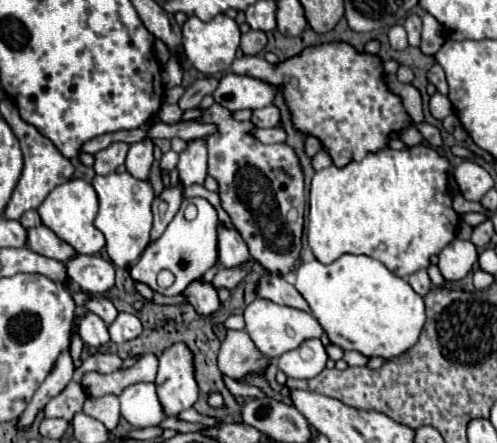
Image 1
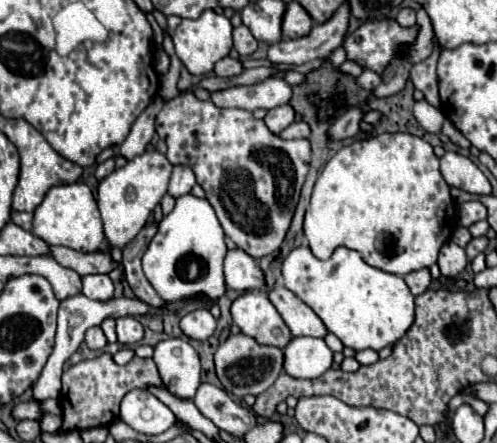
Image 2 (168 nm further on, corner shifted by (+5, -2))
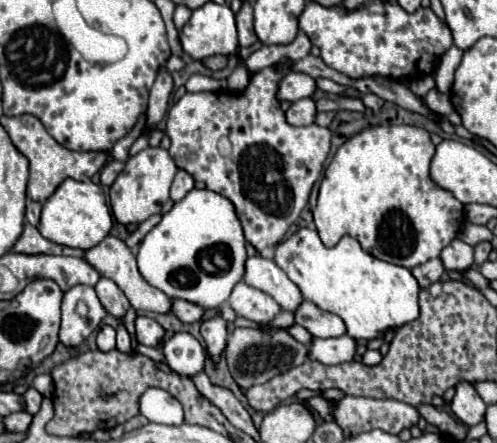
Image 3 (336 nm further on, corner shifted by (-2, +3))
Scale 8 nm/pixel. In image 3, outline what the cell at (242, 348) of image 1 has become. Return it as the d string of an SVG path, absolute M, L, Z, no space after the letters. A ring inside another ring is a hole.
M238 327L232 331L232 335L228 337L226 343L226 361L228 361L228 369L232 373L232 379L246 391L254 385L262 385L266 381L270 381L272 377L302 365L308 357L308 347L298 343L294 337L290 337L284 329L244 329Z

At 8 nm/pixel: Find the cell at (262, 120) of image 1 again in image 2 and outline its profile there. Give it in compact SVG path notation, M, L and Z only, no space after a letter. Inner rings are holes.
M289 104L279 106L279 108L273 108L273 110L269 110L267 116L265 116L267 128L269 128L271 132L275 132L275 134L279 134L281 130L285 130L289 124L293 124L293 120L295 120L295 110L293 110Z

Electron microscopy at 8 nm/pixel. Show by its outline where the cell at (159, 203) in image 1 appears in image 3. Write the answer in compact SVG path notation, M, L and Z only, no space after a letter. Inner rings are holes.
M172 299L172 307L170 311L182 321L182 323L192 323L192 321L202 321L202 307L194 305L190 301L182 301L182 299Z

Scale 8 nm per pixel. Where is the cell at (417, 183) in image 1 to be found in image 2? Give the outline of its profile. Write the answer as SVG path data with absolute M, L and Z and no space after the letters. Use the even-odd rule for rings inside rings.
M383 132L341 148L319 174L311 194L309 210L305 214L305 238L311 252L319 260L327 260L335 248L347 246L351 250L357 250L369 266L399 276L435 264L439 248L451 238L455 226L457 206L449 194L447 182L439 172L439 158L433 154L431 144L427 144L419 136L405 132ZM379 236L383 236L385 240L383 246L377 246Z

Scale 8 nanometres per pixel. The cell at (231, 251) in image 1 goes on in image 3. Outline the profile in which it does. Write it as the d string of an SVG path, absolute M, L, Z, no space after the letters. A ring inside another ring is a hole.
M252 255L246 259L244 283L268 293L286 311L294 311L302 301L300 289L288 279L288 275L272 259L262 255Z

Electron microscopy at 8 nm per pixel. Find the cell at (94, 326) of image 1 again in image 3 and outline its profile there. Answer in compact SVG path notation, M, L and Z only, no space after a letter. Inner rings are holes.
M104 325L104 327L98 331L96 343L98 343L98 349L100 349L100 351L110 351L110 349L114 349L114 347L116 347L116 331L114 331L110 325Z

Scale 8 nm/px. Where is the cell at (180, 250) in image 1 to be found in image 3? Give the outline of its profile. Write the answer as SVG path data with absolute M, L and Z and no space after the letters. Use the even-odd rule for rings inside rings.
M192 189L142 239L136 259L142 277L168 297L184 299L206 309L228 301L234 285L242 281L246 239L234 205L208 189Z

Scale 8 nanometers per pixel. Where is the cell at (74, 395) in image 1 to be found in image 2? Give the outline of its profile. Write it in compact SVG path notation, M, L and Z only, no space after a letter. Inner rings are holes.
M19 402L19 404L13 406L11 416L15 420L25 420L25 418L37 420L37 418L43 418L43 412L41 412L41 408L39 408L37 402Z

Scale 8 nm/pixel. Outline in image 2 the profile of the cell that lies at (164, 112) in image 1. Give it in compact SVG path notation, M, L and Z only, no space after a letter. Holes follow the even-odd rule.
M183 92L177 98L165 102L163 110L157 114L157 134L167 142L167 160L173 166L189 166L195 172L197 184L205 190L205 198L215 208L225 234L243 252L253 258L263 258L281 246L299 202L301 186L309 172L311 144L307 138L283 140L249 110L217 108L211 100L197 100L193 92Z

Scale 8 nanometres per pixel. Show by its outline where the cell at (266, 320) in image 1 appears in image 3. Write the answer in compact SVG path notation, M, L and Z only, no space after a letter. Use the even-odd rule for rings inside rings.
M240 281L232 289L230 305L236 311L236 315L250 319L254 323L270 323L282 311L282 307L270 295L246 285L244 281Z

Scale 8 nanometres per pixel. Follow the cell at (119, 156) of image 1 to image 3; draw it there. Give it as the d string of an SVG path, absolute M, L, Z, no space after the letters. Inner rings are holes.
M112 159L112 161L108 161L106 165L104 165L104 169L100 171L100 183L102 185L112 185L112 181L118 177L118 173L124 169L124 163L122 161L116 161L116 159Z

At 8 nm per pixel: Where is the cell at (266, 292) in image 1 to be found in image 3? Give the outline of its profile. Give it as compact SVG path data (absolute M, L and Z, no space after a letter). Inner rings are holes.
M302 301L294 311L294 321L314 337L340 337L346 333L344 321L328 311L322 311L310 301Z

